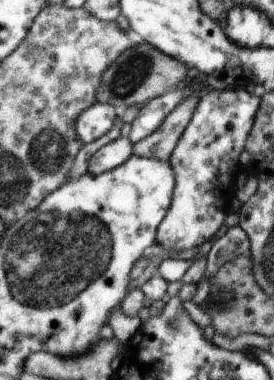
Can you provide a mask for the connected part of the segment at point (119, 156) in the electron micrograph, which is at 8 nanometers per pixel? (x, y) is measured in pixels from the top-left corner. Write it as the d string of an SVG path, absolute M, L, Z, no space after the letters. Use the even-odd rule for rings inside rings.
M123 136L107 143L90 158L88 172L92 175L100 175L122 165L133 156L132 146L130 139Z

